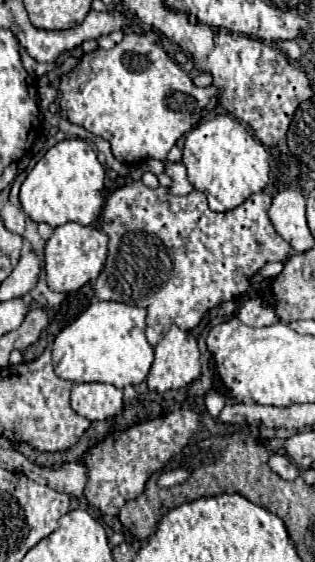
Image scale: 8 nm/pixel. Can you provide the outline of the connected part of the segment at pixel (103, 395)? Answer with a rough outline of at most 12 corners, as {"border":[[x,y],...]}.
{"border":[[74,384],[70,406],[88,420],[122,410],[112,384]]}

